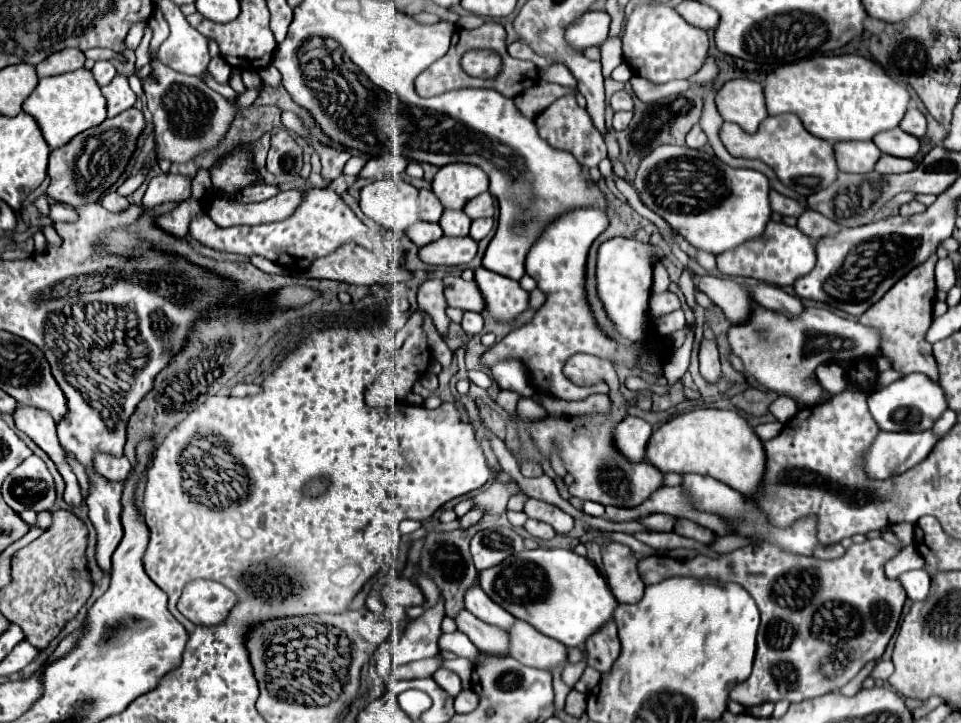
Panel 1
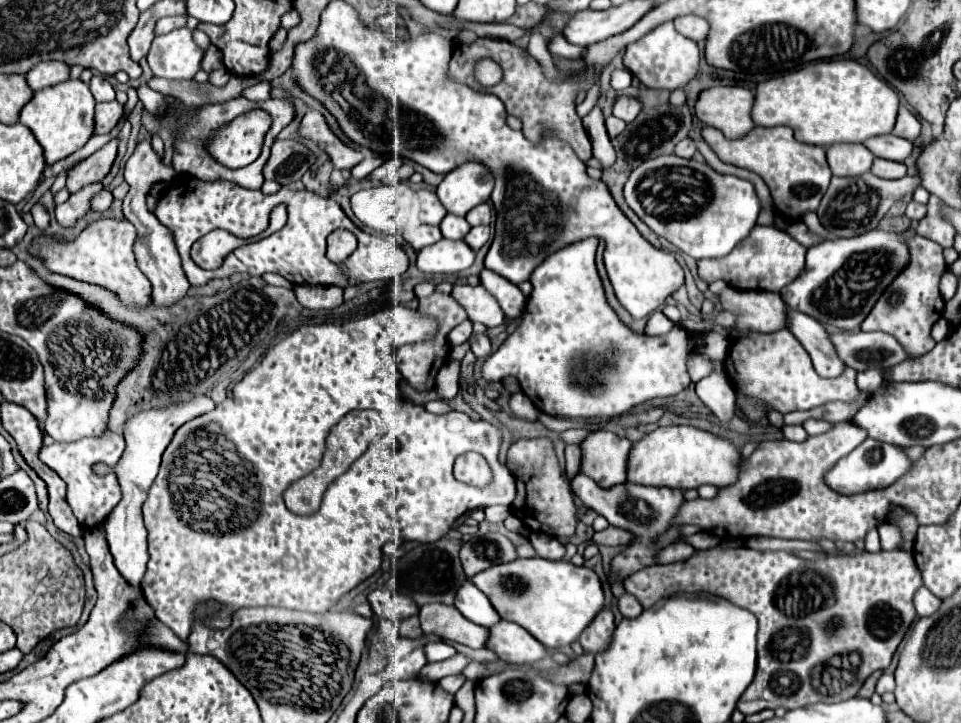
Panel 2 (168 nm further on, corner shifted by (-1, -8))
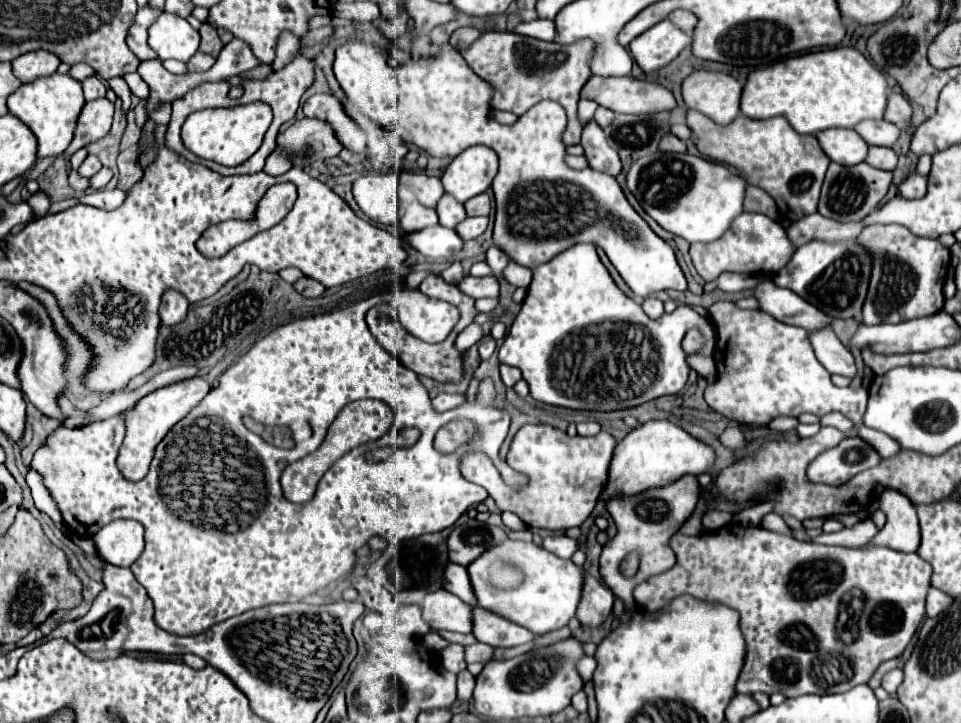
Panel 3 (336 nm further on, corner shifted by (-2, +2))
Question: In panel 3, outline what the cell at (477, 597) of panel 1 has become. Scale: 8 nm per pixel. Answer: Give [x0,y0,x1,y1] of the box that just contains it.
[443,563,477,607]

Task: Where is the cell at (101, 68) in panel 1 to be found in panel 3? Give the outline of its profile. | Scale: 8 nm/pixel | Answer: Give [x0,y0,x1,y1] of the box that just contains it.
[83,75,107,101]

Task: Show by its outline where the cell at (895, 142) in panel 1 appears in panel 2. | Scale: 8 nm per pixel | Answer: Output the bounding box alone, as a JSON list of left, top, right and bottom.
[864,133,912,161]

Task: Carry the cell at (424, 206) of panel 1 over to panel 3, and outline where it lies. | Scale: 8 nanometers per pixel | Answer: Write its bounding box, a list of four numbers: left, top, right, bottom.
[399,171,445,207]

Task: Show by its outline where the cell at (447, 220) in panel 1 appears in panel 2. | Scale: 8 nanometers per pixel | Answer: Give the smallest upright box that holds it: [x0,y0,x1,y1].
[440,213,470,239]

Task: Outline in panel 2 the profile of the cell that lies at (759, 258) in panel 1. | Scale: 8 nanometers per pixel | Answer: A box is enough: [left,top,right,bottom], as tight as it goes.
[698,225,806,293]

